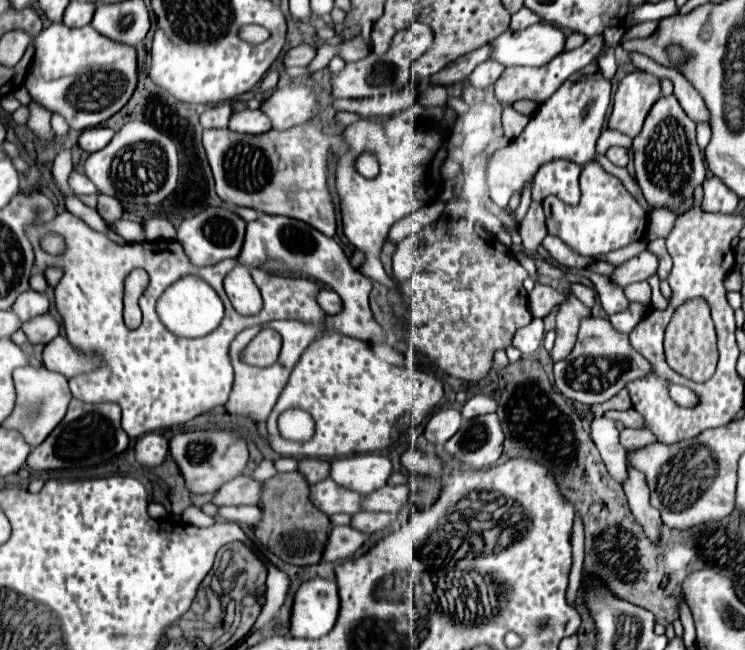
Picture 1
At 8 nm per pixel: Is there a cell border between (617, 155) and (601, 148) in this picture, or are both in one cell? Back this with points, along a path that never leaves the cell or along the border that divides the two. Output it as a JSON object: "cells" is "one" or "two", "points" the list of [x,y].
{"cells":"two","points":[[605,155],[606,152],[608,152],[608,150],[615,145],[623,146],[628,149]]}

